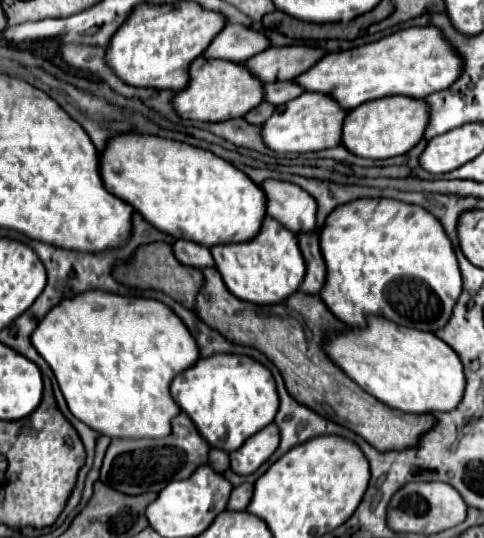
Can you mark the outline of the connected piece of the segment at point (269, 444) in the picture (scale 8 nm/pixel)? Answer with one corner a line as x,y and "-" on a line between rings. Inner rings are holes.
273,425
265,427
261,433
249,437
237,451
233,451
231,457
231,469
237,475
251,475
255,473
277,449
279,445
279,431

